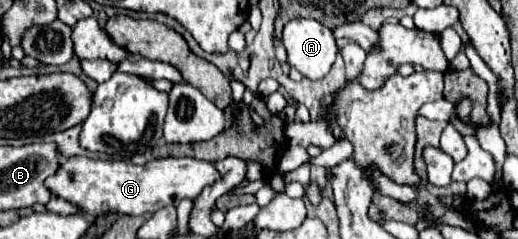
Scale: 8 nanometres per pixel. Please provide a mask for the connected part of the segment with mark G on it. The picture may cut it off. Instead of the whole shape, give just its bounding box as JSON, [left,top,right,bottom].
[45,157,221,217]

